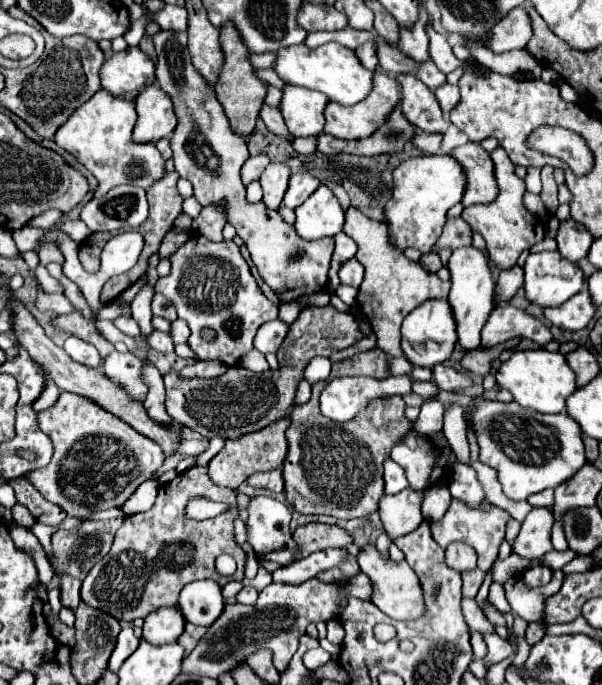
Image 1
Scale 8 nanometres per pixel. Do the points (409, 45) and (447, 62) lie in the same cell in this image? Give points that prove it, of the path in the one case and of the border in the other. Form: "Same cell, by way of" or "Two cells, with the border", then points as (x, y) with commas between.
Two cells, with the border (430, 23), (426, 26), (426, 32), (428, 33), (430, 41), (430, 60)

